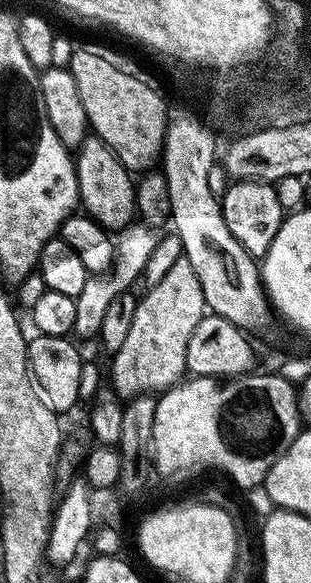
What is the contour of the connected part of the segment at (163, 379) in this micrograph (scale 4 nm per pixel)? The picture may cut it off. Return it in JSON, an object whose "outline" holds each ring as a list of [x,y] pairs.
{"outline":[[[180,256],[177,262],[159,280],[158,285],[147,290],[145,297],[141,296],[136,303],[134,323],[126,335],[126,343],[118,347],[116,353],[111,354],[112,387],[121,398],[131,399],[141,393],[167,391],[185,376],[186,347],[190,343],[190,335],[194,335],[194,327],[206,316],[206,306],[202,295],[202,283],[198,283],[198,275],[194,275],[194,267],[190,267],[190,259]]]}

